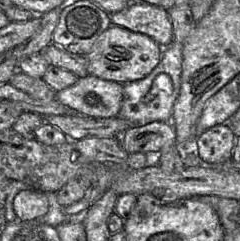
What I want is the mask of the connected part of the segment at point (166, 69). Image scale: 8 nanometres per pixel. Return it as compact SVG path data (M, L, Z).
M173 40L165 52L162 53L159 64L147 77L123 84L123 100L119 114L116 117L128 121L131 126L144 126L155 121L171 122L174 105L181 87L182 62L183 44Z

